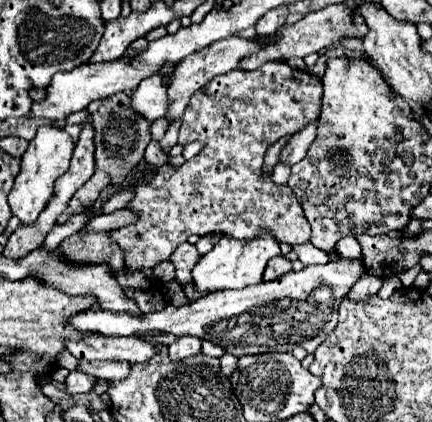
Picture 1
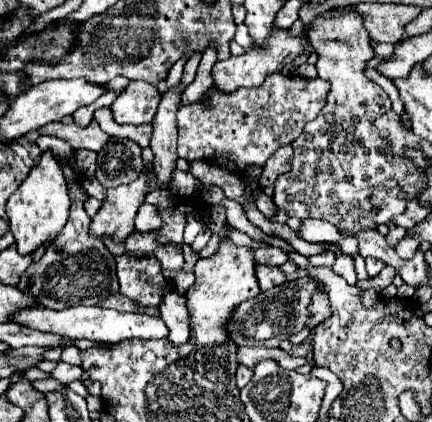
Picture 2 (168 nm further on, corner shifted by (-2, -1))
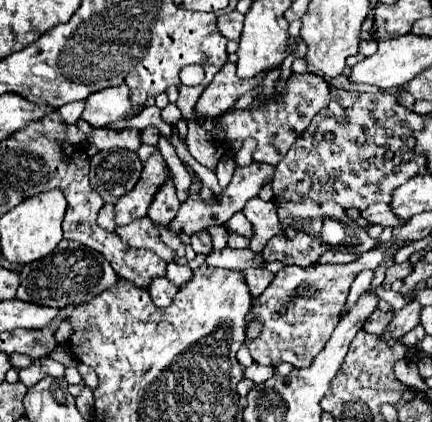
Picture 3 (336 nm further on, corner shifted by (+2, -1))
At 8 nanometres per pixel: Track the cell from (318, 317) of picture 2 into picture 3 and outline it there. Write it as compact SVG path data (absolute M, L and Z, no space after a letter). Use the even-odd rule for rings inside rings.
M383 243L381 247L363 253L359 259L347 265L335 263L325 265L313 263L309 267L285 265L275 275L271 285L257 299L253 299L249 319L261 323L259 337L247 341L247 349L253 361L259 365L273 365L273 367L277 367L279 363L291 363L297 369L309 365L309 361L313 361L313 357L323 349L337 321L341 319L353 279L363 269L375 269L377 261L381 261L381 253L385 253L387 247L389 243Z

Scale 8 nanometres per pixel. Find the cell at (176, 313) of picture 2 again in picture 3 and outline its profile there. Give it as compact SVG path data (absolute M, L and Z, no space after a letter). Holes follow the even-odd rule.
M155 277L155 279L151 279L147 291L149 291L149 295L157 307L167 307L173 301L179 287L173 285L167 277Z

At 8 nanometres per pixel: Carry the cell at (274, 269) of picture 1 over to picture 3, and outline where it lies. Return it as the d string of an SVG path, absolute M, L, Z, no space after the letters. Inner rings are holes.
M249 267L249 269L243 271L243 277L245 277L245 283L247 283L247 287L249 287L249 293L251 293L253 297L259 297L259 295L267 289L267 285L273 281L275 275L269 273L267 269Z

